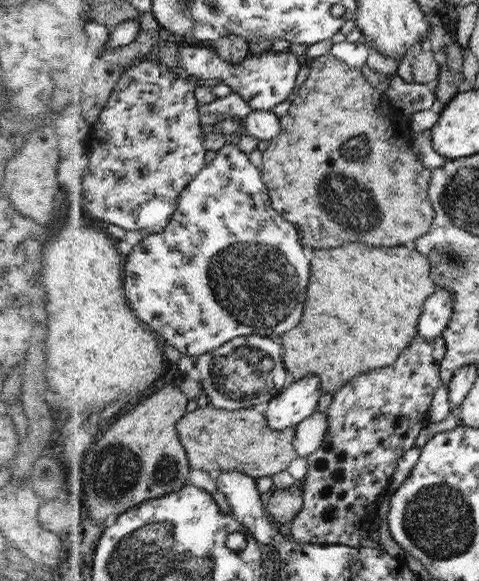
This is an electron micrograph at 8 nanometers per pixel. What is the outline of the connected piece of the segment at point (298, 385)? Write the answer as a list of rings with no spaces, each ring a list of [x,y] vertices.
[[[318,376],[292,380],[277,398],[269,402],[267,417],[274,430],[286,430],[308,420],[318,411],[320,400]]]

